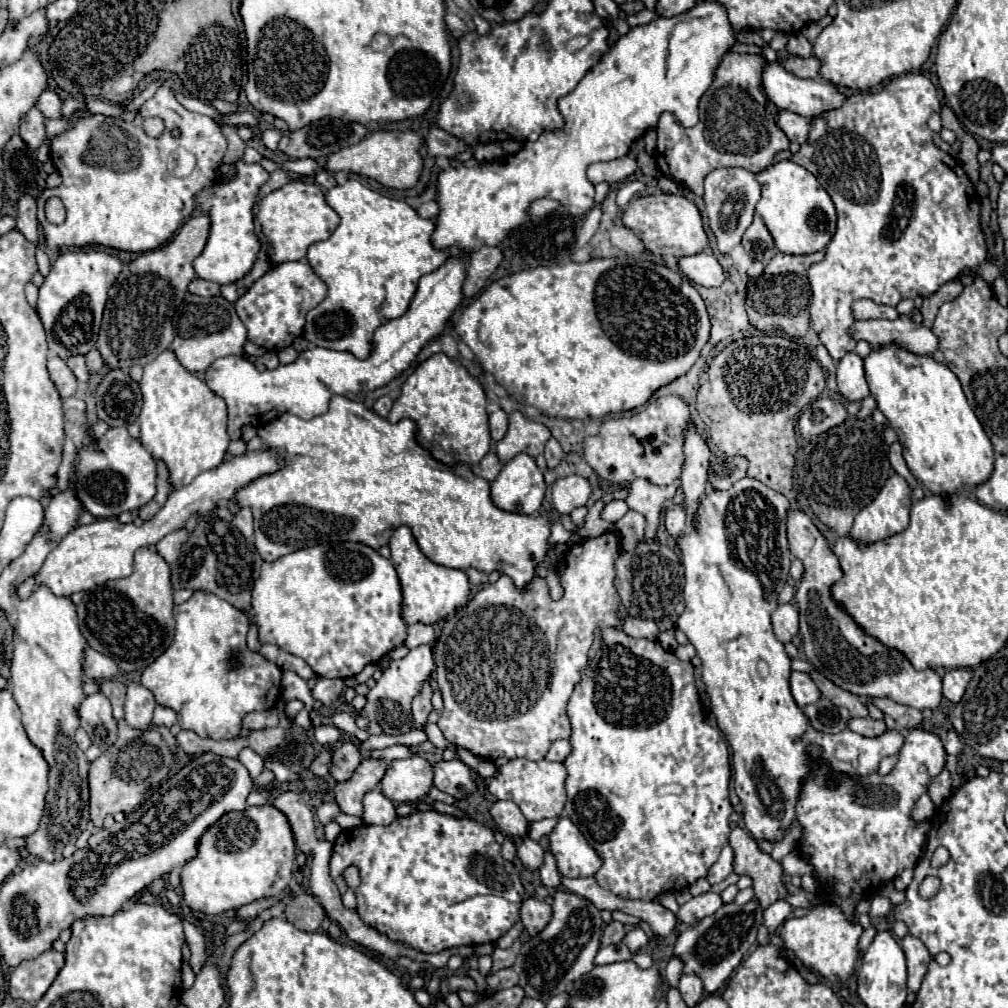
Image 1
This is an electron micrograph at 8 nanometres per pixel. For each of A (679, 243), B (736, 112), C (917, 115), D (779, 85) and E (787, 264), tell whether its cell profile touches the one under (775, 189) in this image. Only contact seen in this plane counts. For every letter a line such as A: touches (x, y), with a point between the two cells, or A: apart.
A: apart
B: touches (765, 168)
C: touches (827, 194)
D: apart
E: touches (800, 254)

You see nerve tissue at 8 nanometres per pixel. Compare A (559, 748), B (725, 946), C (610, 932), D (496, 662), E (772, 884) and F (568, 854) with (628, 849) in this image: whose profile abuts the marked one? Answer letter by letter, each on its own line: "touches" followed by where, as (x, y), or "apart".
A: touches (571, 749)
B: apart
C: apart
D: touches (581, 675)
E: touches (729, 833)
F: touches (587, 842)

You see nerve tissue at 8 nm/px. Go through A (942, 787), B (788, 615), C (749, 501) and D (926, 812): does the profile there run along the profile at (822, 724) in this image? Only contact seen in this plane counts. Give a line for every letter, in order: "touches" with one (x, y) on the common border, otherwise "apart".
A: apart
B: apart
C: touches (816, 728)
D: apart

